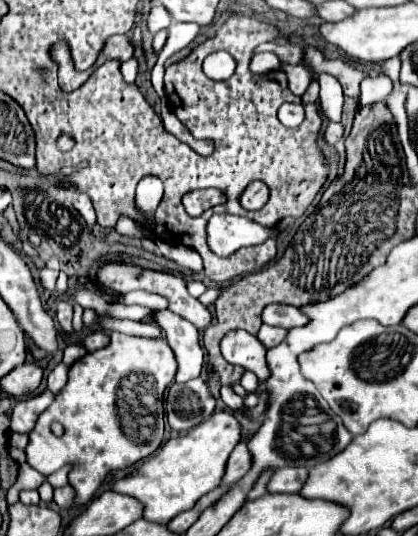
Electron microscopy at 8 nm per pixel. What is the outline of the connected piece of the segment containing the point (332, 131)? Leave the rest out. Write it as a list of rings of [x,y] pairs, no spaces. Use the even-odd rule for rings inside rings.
[[[330,123],[330,125],[326,127],[326,141],[328,141],[328,143],[336,145],[336,143],[342,139],[342,135],[344,135],[344,125],[342,125],[342,123]]]

